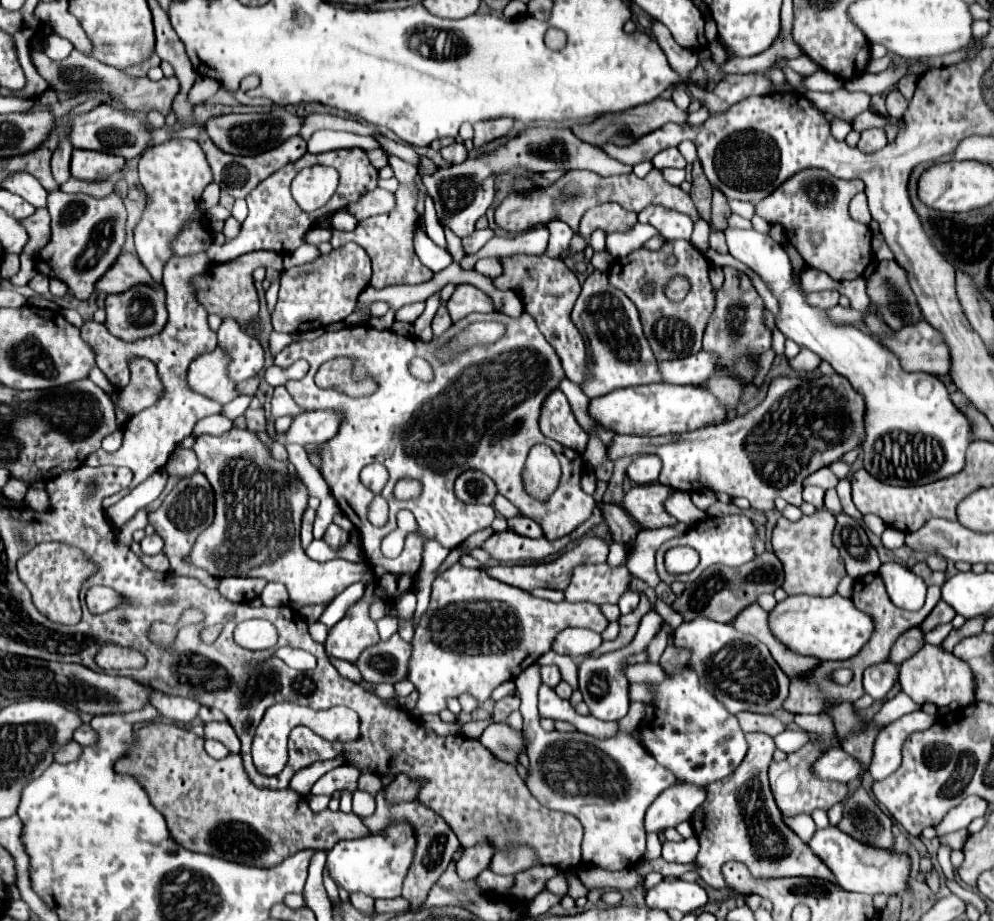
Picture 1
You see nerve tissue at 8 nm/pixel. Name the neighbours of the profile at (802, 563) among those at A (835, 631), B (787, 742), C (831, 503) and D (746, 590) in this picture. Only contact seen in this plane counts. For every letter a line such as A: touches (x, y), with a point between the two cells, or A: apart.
A: touches (812, 595)
B: apart
C: touches (829, 511)
D: touches (782, 567)

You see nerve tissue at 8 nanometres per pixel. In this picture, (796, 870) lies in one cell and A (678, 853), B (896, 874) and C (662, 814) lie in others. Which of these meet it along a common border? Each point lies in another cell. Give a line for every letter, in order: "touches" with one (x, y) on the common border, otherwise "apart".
A: touches (697, 851)
B: touches (822, 861)
C: touches (704, 798)

